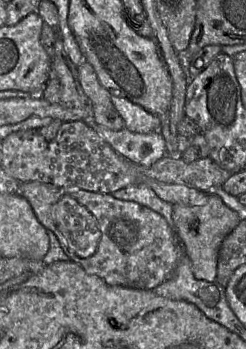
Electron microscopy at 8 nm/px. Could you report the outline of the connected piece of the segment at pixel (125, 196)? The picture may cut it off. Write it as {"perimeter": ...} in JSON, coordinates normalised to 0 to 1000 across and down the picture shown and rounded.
{"perimeter":[[[593,527],[528,530],[451,553],[451,559],[484,573],[545,576],[602,593],[675,628],[691,650],[703,653],[699,587],[654,573]]]}

